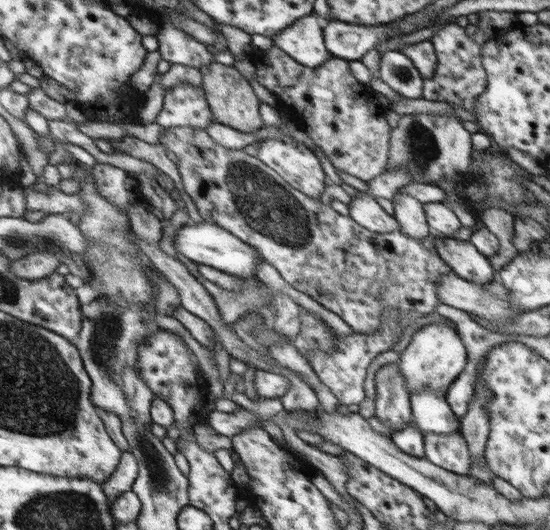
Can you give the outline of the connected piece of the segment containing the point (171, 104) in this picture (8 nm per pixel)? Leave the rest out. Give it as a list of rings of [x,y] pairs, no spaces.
[[[183,83],[165,90],[155,122],[167,129],[176,126],[205,129],[215,120],[205,90]]]

